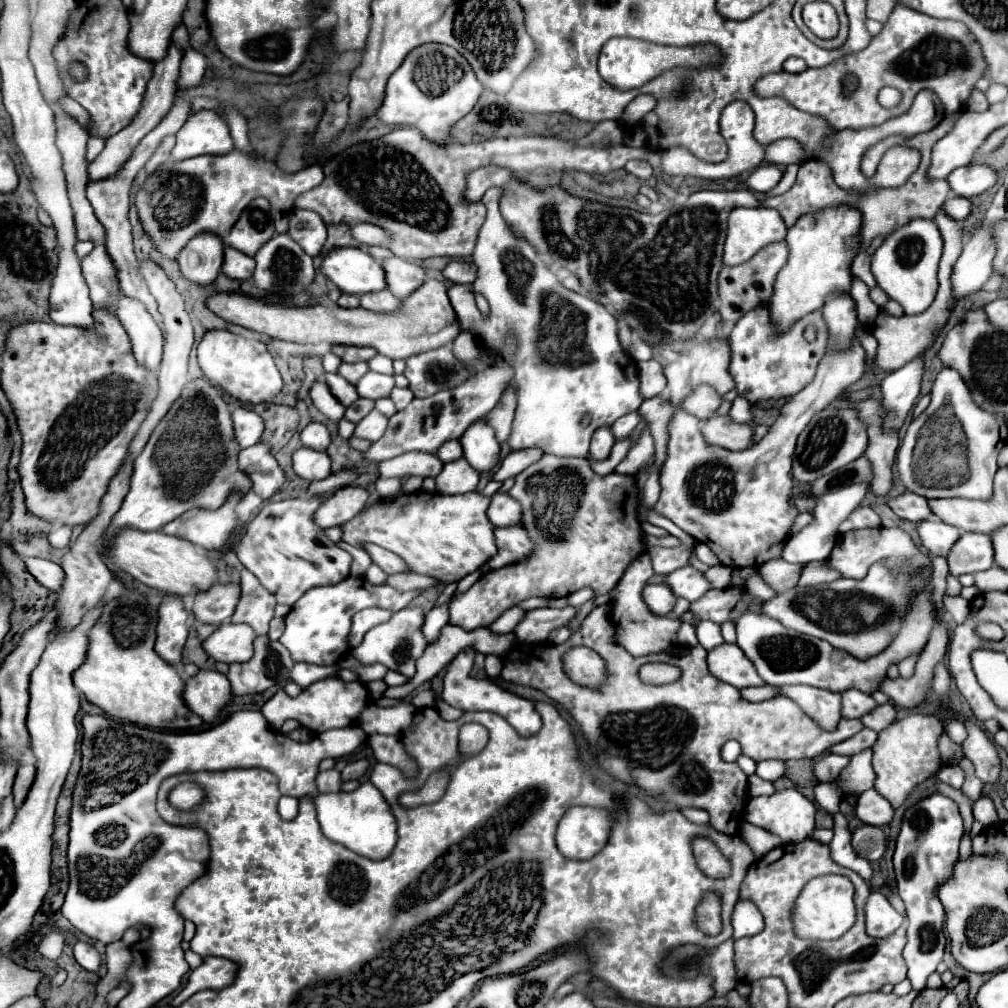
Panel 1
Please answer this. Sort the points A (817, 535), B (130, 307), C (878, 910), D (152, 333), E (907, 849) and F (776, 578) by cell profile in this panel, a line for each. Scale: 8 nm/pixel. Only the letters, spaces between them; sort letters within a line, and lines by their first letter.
A
B D
C
E
F

